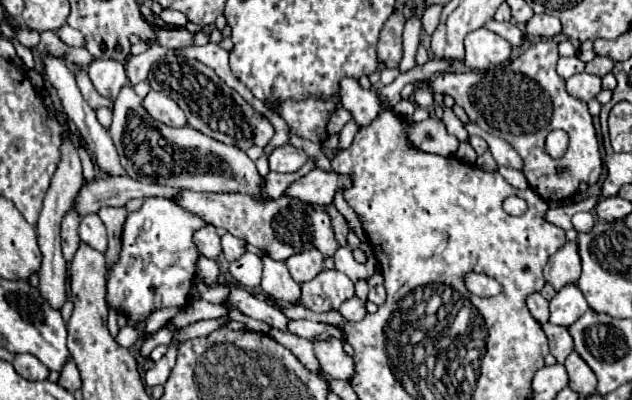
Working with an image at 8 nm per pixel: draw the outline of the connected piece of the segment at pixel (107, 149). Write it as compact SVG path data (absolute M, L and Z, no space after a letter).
M38 51L38 57L40 57L40 61L44 63L44 79L54 87L54 91L56 91L56 95L58 95L58 99L60 99L60 105L62 105L62 111L66 113L66 117L76 123L84 147L86 147L88 151L92 151L92 161L94 161L94 165L96 165L100 171L104 171L106 175L110 175L110 177L124 177L126 173L124 173L124 167L120 165L120 157L118 157L118 153L116 153L114 141L112 141L108 129L104 129L104 127L98 123L94 109L84 101L80 89L76 87L74 73L66 67L66 63L64 63L62 59L58 59L58 57L54 57L54 55L40 53L40 51Z

